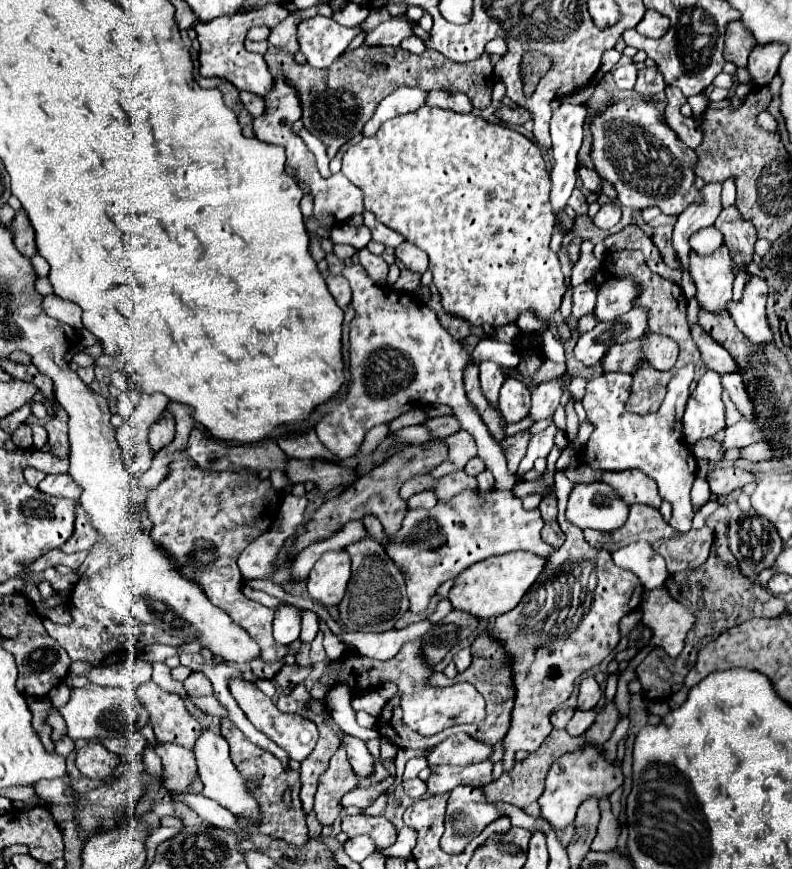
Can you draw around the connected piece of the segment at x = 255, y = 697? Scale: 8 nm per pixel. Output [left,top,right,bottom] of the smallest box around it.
[229,679,317,761]

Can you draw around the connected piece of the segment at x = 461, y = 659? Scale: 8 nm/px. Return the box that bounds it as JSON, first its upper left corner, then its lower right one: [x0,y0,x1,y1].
[453,649,471,673]

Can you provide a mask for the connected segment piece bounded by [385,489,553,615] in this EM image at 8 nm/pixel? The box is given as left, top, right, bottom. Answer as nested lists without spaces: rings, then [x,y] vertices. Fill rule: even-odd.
[[[465,489],[451,501],[437,503],[433,509],[409,509],[399,533],[395,533],[395,537],[387,537],[385,551],[407,579],[409,611],[421,615],[427,611],[429,601],[441,583],[455,579],[463,569],[477,561],[519,549],[549,557],[553,547],[541,539],[541,529],[541,511],[525,511],[521,507],[521,499],[517,499],[511,491],[493,489],[487,497],[479,489]]]

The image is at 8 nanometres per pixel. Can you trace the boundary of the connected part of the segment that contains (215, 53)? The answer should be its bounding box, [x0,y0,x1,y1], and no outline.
[195,3,289,99]

